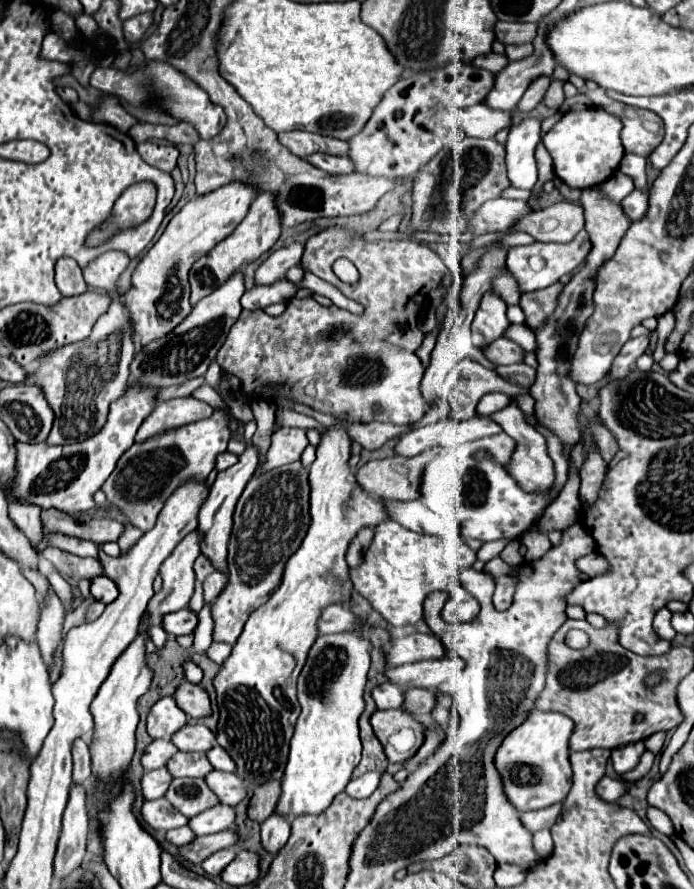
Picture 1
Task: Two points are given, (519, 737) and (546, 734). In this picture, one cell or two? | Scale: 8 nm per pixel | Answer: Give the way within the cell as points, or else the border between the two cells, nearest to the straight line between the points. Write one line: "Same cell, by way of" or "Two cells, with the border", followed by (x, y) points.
Same cell, by way of (532, 727)

